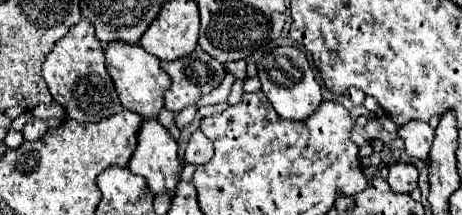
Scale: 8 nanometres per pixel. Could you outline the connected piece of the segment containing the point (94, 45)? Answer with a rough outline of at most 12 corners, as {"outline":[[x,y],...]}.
{"outline":[[87,18],[53,46],[43,78],[77,122],[123,110]]}

